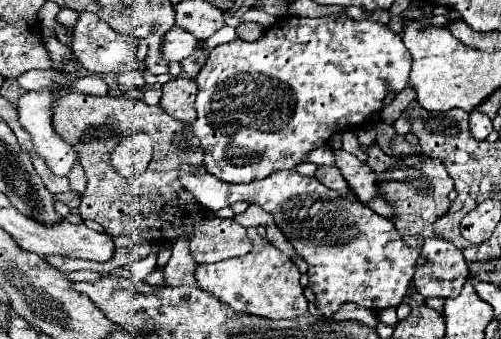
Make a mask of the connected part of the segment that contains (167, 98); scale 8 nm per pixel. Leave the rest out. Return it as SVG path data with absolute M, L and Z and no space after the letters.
M174 78L168 80L162 86L162 98L160 106L174 116L176 120L184 124L192 124L196 120L196 110L194 110L194 98L196 98L198 86L190 78Z

